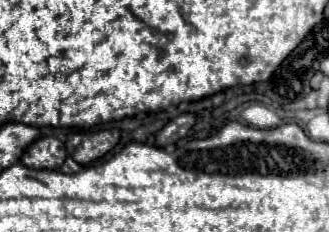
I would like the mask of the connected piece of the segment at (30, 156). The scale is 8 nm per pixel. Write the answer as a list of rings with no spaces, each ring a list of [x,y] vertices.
[[[41,136],[29,144],[21,156],[21,162],[35,170],[57,170],[67,158],[65,144],[55,136]]]

